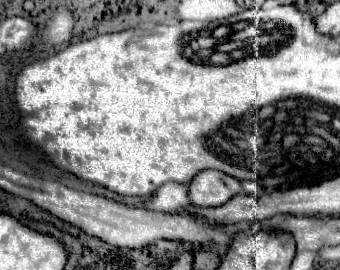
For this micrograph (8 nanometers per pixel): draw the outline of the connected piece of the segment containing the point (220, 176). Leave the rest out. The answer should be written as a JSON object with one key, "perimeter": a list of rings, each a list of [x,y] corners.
{"perimeter":[[[204,170],[196,174],[188,188],[190,200],[198,208],[216,208],[232,200],[232,196],[246,192],[242,182],[220,170]]]}

